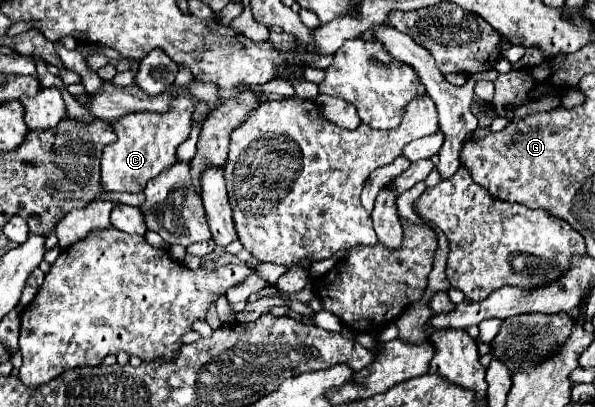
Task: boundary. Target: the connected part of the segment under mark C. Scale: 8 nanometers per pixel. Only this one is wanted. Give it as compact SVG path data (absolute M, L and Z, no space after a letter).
M174 97L166 113L132 113L116 119L112 129L116 141L104 147L102 153L102 187L104 191L128 191L140 193L144 185L158 173L176 163L176 149L184 143L192 129L194 101L184 97Z

